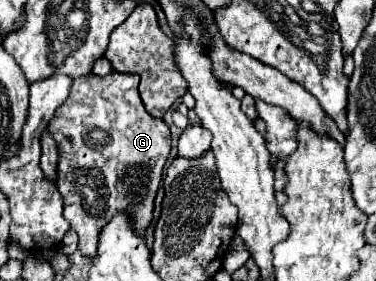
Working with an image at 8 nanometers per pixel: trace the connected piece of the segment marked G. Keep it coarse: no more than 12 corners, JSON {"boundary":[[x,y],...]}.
{"boundary":[[138,75],[78,77],[48,125],[64,217],[90,261],[140,237],[170,153]]}

